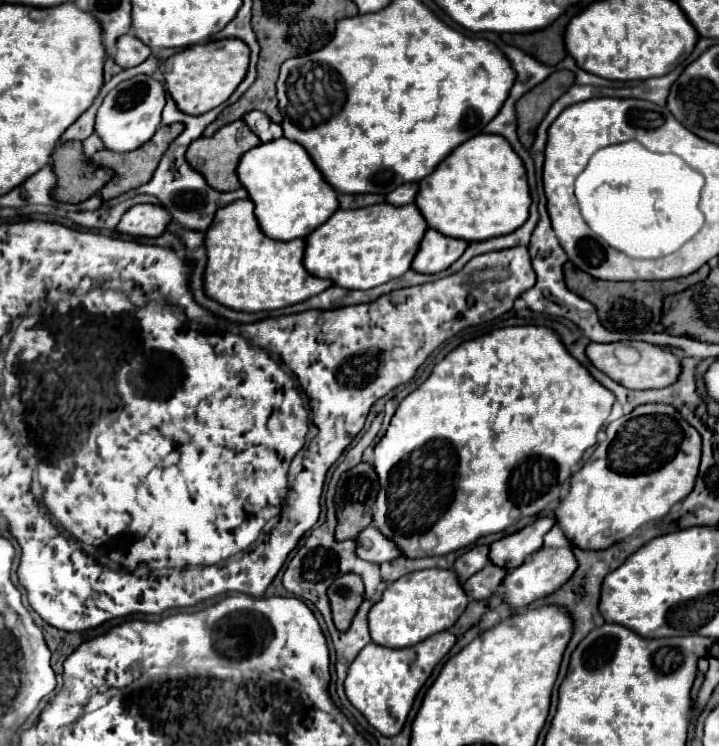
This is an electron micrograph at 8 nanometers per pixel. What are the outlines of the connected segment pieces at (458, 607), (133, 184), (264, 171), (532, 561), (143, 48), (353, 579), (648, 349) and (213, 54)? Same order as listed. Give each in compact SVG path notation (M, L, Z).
M423 569L403 575L391 583L381 601L377 601L369 611L369 631L377 645L385 647L411 647L419 641L449 629L459 615L465 611L469 597L457 575L451 569Z
M183 123L161 125L161 129L157 129L157 133L155 133L145 145L141 145L141 149L135 149L133 153L113 153L113 151L109 151L109 149L103 149L103 151L95 153L95 155L93 155L93 163L95 163L95 165L111 167L111 169L115 171L115 177L101 189L101 197L103 197L105 201L109 201L109 199L113 199L113 197L117 197L117 195L121 195L121 193L127 193L127 191L137 189L137 187L141 187L143 183L147 183L147 181L151 179L153 171L157 169L161 155L165 153L165 149L169 147L169 143L171 143L177 135L181 135L183 129L185 129Z
M279 137L277 141L261 143L249 149L241 157L237 173L243 187L249 191L249 199L255 203L255 215L261 229L271 239L303 239L339 209L333 187L315 167L305 147L287 137Z
M541 547L537 553L529 555L529 559L525 559L525 563L517 569L513 569L507 577L505 577L505 599L509 605L513 607L525 607L531 601L545 597L553 591L557 591L577 569L577 559L573 557L571 547Z
M125 33L117 39L115 63L121 65L123 69L143 63L149 55L151 55L151 49L141 39L137 39L133 33Z
M355 573L343 575L333 581L329 587L329 599L331 599L331 611L333 621L339 631L347 631L361 601L363 601L363 581Z
M621 341L621 343L591 343L587 347L591 363L609 375L613 381L627 389L661 389L677 381L681 373L681 361L667 347L643 343L643 341Z
M241 39L209 41L183 49L165 59L159 71L165 77L165 85L175 99L177 107L189 115L201 115L221 103L225 103L237 85L245 79L249 67L249 47Z

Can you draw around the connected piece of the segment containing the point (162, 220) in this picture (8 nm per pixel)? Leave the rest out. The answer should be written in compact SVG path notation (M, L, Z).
M153 203L133 205L119 221L117 231L131 237L159 237L169 225L171 217L165 207Z

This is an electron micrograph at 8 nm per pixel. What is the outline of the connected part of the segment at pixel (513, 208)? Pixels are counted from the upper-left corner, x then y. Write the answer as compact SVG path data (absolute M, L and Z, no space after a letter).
M481 133L453 149L425 181L419 181L415 203L429 227L443 235L469 243L507 235L519 229L529 217L531 195L525 165L505 137Z

